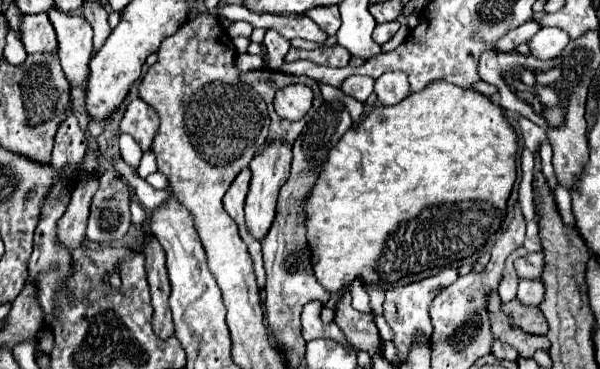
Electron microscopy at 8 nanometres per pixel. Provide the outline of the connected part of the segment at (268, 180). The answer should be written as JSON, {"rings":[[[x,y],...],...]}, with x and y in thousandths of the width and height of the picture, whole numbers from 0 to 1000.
{"rings":[[[467,382],[440,398],[437,415],[417,436],[420,491],[417,491],[417,518],[410,534],[410,610],[417,637],[430,653],[443,642],[443,631],[450,626],[450,604],[457,604],[463,523],[467,523],[467,507],[477,496],[477,480],[483,474],[483,436],[487,436],[487,404],[480,393],[470,393]]]}

